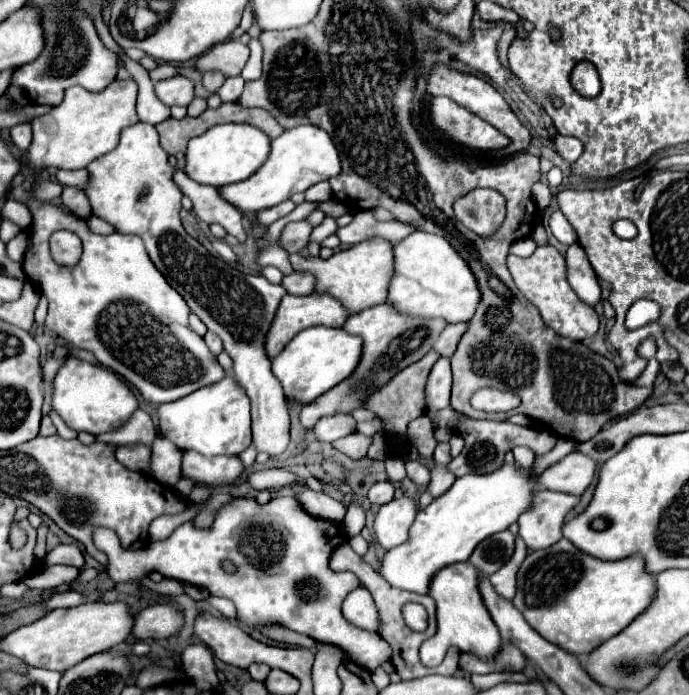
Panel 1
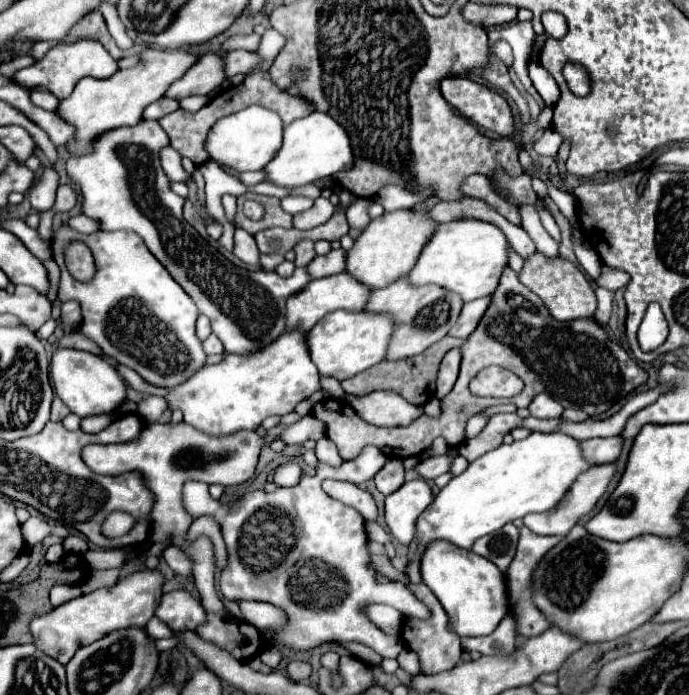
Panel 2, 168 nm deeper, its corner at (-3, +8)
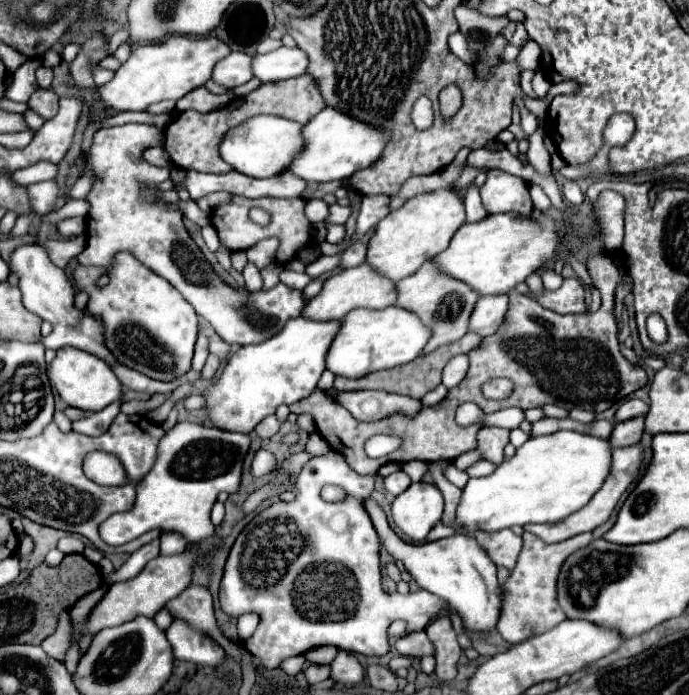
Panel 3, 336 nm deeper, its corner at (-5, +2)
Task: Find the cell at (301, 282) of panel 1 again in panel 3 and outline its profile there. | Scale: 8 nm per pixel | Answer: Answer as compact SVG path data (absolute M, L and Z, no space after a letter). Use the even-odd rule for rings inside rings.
M355 243L355 245L351 245L349 249L343 251L339 269L351 269L351 267L361 265L361 263L365 261L365 253L367 253L367 245L363 245L363 243Z

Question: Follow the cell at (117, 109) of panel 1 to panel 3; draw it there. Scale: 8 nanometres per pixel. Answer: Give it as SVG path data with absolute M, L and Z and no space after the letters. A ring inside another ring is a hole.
M173 35L159 45L137 45L127 63L119 67L115 77L97 89L105 111L147 111L149 105L163 99L181 99L185 93L205 85L211 79L213 65L231 51L215 37Z

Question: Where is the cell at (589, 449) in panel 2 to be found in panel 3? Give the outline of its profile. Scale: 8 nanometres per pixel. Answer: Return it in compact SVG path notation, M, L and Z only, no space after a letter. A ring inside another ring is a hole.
M637 417L633 421L623 421L617 423L611 437L609 437L609 447L619 449L619 447L631 447L637 445L643 435L643 417Z

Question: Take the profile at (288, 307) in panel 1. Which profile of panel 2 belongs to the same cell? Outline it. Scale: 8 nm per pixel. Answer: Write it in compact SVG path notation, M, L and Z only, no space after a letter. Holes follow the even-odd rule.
M343 271L339 275L329 275L329 277L323 277L323 279L313 279L305 289L301 289L299 293L295 293L287 299L287 329L309 331L327 313L337 311L337 309L363 311L369 295L371 295L371 289L365 287L361 281L357 281L347 271Z

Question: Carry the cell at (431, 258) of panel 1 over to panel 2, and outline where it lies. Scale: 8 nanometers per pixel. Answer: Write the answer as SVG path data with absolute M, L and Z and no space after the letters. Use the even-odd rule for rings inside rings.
M461 219L451 223L441 223L435 235L429 239L427 247L423 247L417 265L409 273L409 281L413 285L435 283L449 291L461 295L461 299L473 301L479 297L493 295L499 285L499 277L507 267L509 243L503 231L487 221Z

